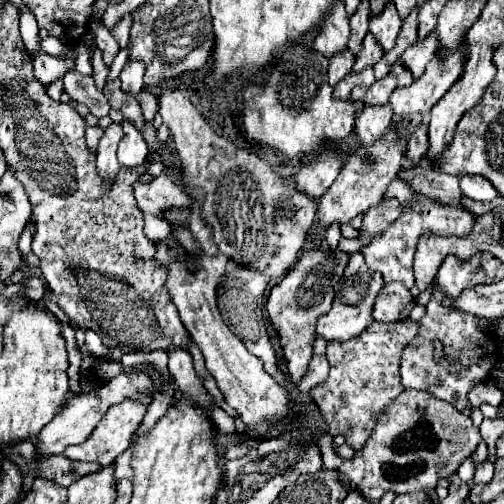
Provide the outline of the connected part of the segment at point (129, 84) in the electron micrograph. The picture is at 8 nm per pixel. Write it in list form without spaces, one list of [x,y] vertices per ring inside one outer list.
[[[128,61],[120,73],[120,81],[124,85],[124,89],[128,89],[130,93],[140,93],[140,89],[144,87],[144,61]]]

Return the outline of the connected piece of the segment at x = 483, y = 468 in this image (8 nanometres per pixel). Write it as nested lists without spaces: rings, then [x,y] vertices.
[[[484,461],[484,463],[478,463],[472,481],[478,483],[478,485],[486,485],[488,481],[492,481],[492,475],[494,475],[494,465],[488,463],[488,461]]]

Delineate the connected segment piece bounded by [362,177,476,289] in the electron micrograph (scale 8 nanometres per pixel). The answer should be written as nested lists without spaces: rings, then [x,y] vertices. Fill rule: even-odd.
[[[396,177],[392,181],[392,185],[388,185],[386,193],[384,193],[384,199],[398,199],[400,205],[404,207],[402,215],[380,235],[376,237],[368,247],[362,249],[362,255],[366,259],[366,263],[372,267],[372,271],[378,271],[384,281],[398,281],[402,283],[404,287],[414,287],[414,273],[412,273],[412,259],[414,259],[414,251],[418,247],[418,241],[424,233],[432,233],[432,235],[442,235],[442,237],[466,237],[474,223],[476,223],[476,217],[464,209],[458,209],[458,207],[450,207],[450,205],[444,205],[440,203],[438,199],[432,199],[432,197],[426,197],[422,193],[416,193],[404,179]]]

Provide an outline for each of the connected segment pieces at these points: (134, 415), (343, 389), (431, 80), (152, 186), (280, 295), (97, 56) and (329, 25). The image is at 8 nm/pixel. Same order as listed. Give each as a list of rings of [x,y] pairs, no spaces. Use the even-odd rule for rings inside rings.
[[[122,401],[120,405],[112,405],[108,409],[108,413],[102,417],[100,425],[96,425],[96,429],[92,431],[92,435],[80,443],[80,445],[70,445],[64,451],[64,457],[72,459],[72,461],[86,461],[86,463],[98,463],[98,465],[110,465],[120,453],[126,451],[126,447],[132,441],[134,431],[138,429],[138,425],[142,423],[142,417],[146,413],[146,405],[142,405],[140,401]]]
[[[410,319],[398,323],[372,321],[372,325],[358,337],[352,337],[352,341],[346,341],[344,345],[336,345],[336,341],[328,343],[326,357],[330,361],[330,375],[310,391],[310,397],[320,409],[328,433],[332,437],[344,435],[346,443],[354,451],[364,447],[380,419],[380,413],[404,391],[400,383],[400,357],[402,349],[416,335],[416,329],[418,323]]]
[[[460,49],[444,61],[444,65],[436,65],[436,59],[428,63],[428,69],[420,79],[416,79],[410,87],[396,89],[390,97],[390,105],[396,117],[410,117],[410,115],[424,115],[430,113],[432,105],[454,85],[456,77],[460,77],[464,57],[460,57]]]
[[[166,173],[152,177],[148,183],[136,183],[134,185],[134,197],[138,201],[138,207],[144,213],[160,215],[160,209],[172,209],[172,205],[188,205],[188,197],[180,185],[174,183],[174,179]]]
[[[320,249],[308,251],[284,275],[284,279],[270,291],[266,311],[268,311],[272,327],[276,329],[280,347],[284,349],[286,369],[294,385],[298,385],[304,373],[308,371],[308,363],[312,359],[312,343],[316,339],[316,331],[314,331],[316,319],[328,313],[330,303],[334,299],[334,283],[342,277],[348,259],[350,259],[348,253],[340,249],[328,249],[328,253]]]
[[[96,47],[92,53],[92,77],[99,91],[103,91],[109,68],[103,63],[102,52]]]
[[[336,3],[330,9],[330,13],[328,13],[328,17],[320,29],[320,35],[314,41],[314,49],[320,55],[324,55],[326,59],[332,59],[336,53],[346,49],[348,37],[350,37],[348,15],[344,11],[344,5]]]

